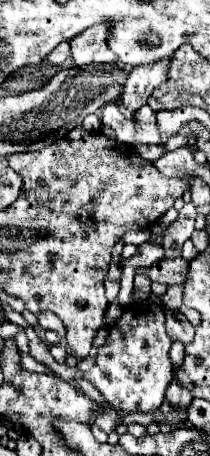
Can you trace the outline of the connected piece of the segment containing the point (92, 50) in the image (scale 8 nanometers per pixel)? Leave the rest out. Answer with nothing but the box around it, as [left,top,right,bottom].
[72,22,118,66]

